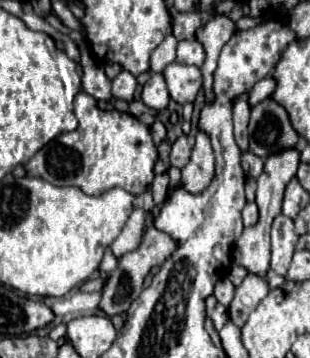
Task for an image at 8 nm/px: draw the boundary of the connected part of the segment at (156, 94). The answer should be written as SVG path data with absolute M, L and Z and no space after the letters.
M153 73L151 79L143 85L141 101L151 109L165 109L167 107L169 93L167 93L167 85L165 85L161 73Z

